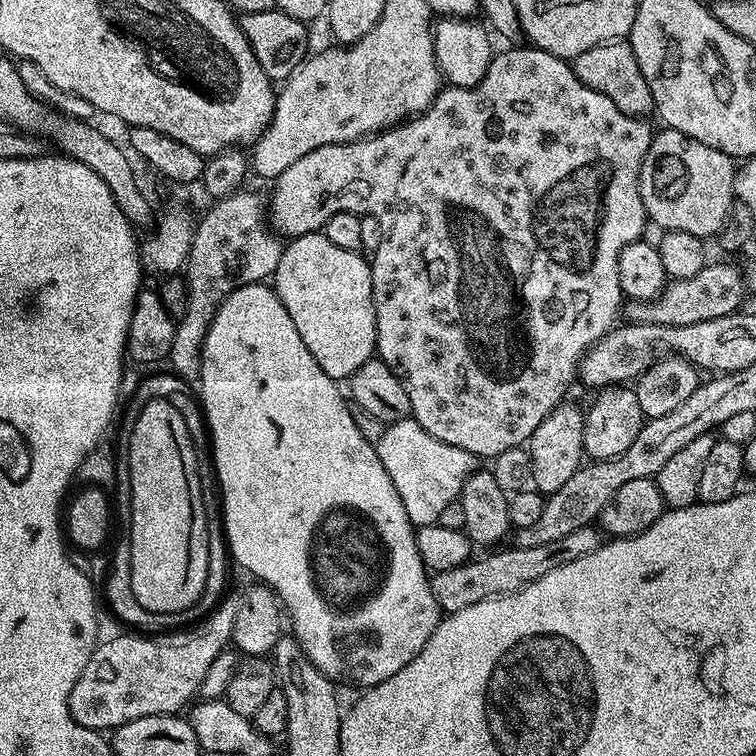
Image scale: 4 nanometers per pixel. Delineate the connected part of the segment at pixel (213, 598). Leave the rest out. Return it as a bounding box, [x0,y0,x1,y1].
[102,476,230,634]

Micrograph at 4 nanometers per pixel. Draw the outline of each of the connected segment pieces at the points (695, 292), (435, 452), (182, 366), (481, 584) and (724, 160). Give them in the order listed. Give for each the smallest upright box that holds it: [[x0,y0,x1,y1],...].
[[622,263,746,326],[375,418,478,528],[167,190,284,381],[431,523,605,613],[639,127,735,240]]

